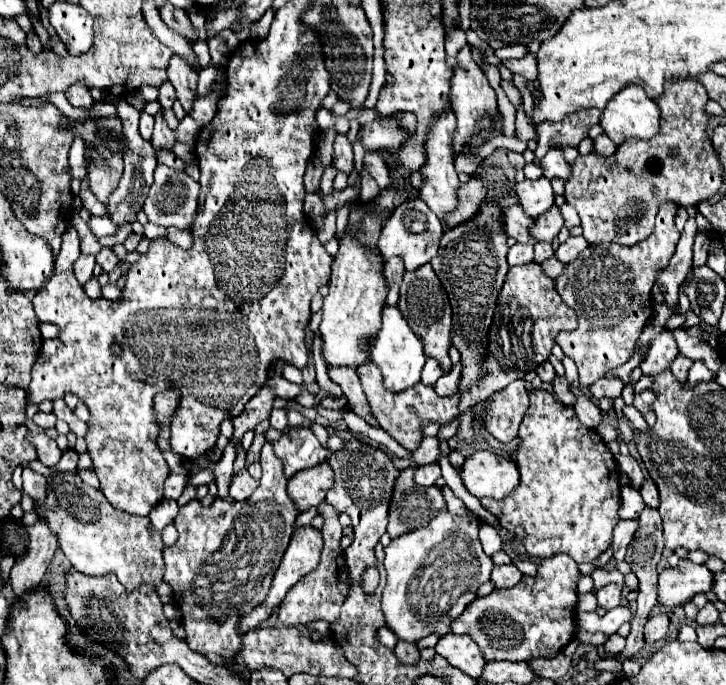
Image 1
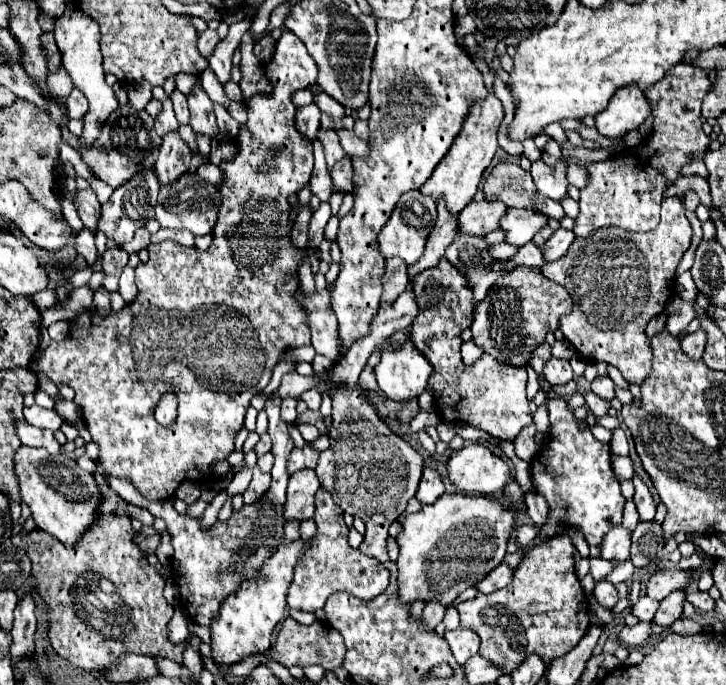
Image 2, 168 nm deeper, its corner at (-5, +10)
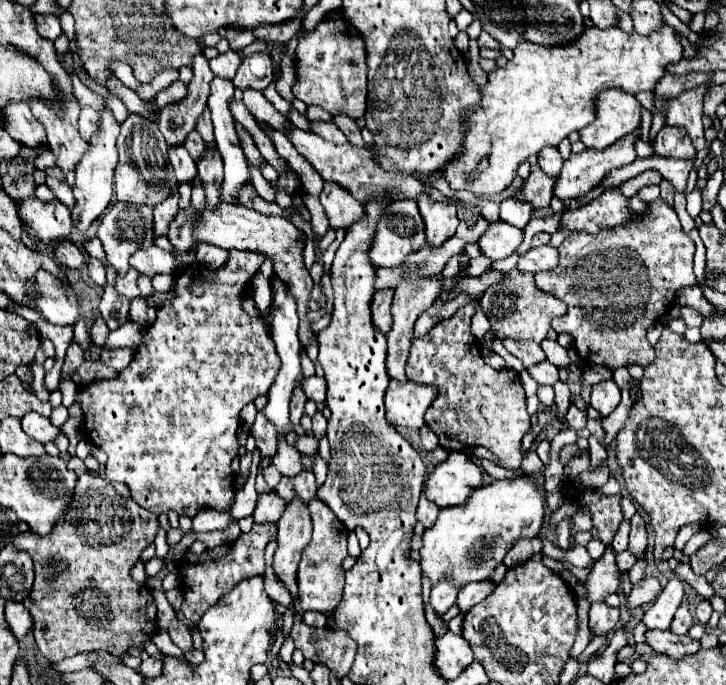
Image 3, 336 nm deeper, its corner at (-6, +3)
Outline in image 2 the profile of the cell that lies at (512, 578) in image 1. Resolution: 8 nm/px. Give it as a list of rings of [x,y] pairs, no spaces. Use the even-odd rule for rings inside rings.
[[[500,564],[500,566],[494,568],[486,578],[482,578],[482,580],[476,584],[476,588],[478,588],[478,592],[482,592],[482,594],[492,594],[492,592],[508,586],[510,580],[512,580],[512,568],[506,566],[506,564]]]

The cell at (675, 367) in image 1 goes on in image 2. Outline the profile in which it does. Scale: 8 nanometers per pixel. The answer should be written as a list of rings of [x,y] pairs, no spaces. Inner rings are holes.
[[[700,328],[696,330],[694,334],[688,334],[680,340],[682,344],[682,350],[690,356],[690,358],[702,358],[702,352],[704,352],[704,346],[706,346],[706,332]]]

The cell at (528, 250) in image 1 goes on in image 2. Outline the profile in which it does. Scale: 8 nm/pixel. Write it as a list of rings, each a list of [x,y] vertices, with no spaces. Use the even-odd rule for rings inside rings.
[[[506,242],[492,244],[492,246],[488,246],[488,248],[486,248],[488,256],[490,256],[490,258],[496,258],[496,260],[508,260],[508,258],[512,258],[512,256],[516,254],[516,250],[518,250],[518,248],[508,246]]]

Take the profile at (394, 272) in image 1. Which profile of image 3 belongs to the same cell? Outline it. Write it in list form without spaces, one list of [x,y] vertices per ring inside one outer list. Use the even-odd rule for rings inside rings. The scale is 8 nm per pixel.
[[[379,289],[373,295],[373,303],[371,303],[371,313],[373,313],[373,323],[379,331],[389,333],[391,329],[391,305],[393,305],[393,295],[395,289]]]

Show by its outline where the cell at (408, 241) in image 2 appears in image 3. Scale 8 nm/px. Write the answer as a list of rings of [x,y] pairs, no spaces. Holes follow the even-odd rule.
[[[395,201],[385,209],[385,213],[377,225],[377,233],[375,233],[371,251],[369,251],[371,263],[375,267],[387,267],[387,269],[399,267],[405,263],[405,259],[411,253],[417,253],[417,249],[421,249],[425,243],[427,243],[425,221],[417,209],[417,201]]]

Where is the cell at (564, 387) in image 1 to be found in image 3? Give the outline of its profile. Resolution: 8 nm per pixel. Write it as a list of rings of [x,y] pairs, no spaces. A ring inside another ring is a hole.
[[[543,361],[543,363],[537,363],[533,367],[527,369],[531,373],[531,377],[539,383],[539,385],[553,385],[555,381],[559,381],[559,371],[553,363],[549,361]]]

